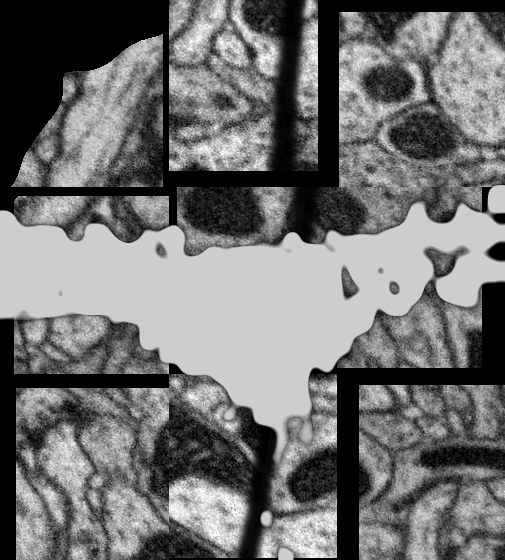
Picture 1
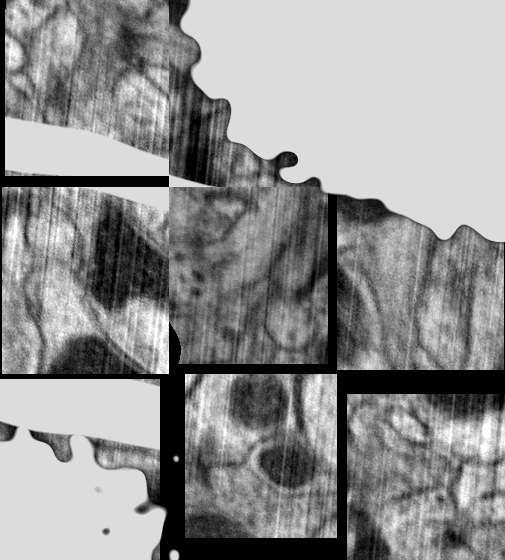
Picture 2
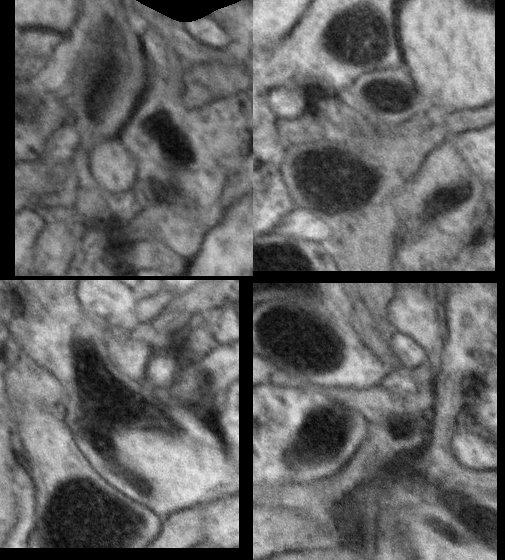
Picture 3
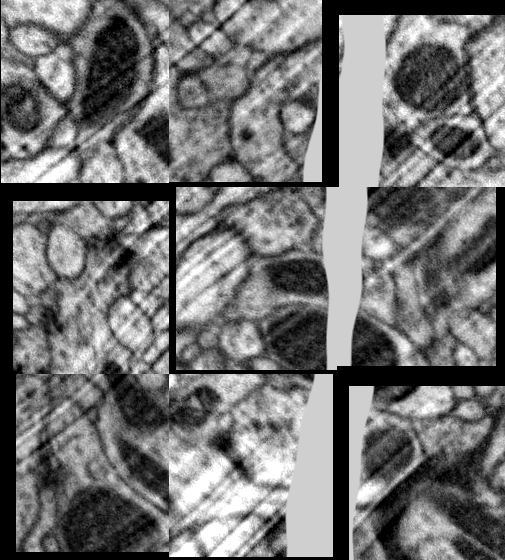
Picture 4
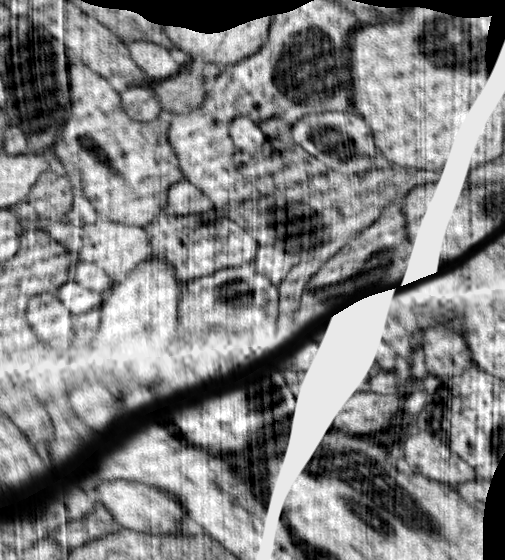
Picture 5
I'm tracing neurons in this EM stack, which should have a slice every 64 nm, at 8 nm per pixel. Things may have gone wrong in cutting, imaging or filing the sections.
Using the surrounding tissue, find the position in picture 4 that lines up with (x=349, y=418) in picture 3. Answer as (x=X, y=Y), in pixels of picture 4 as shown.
(x=406, y=446)

